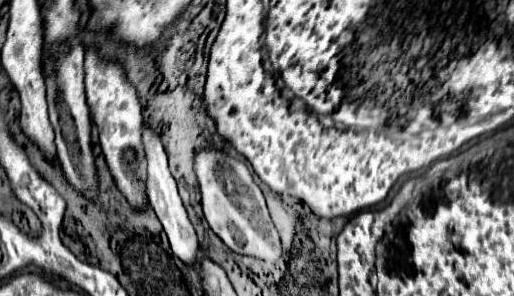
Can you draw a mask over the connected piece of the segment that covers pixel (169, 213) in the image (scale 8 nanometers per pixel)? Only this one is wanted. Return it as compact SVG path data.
M144 125L144 145L146 145L146 161L148 161L148 181L146 181L146 187L148 187L148 199L150 199L150 205L154 209L154 213L158 215L158 219L162 221L164 225L164 231L168 235L168 241L170 241L170 247L174 251L174 255L184 261L184 265L192 267L198 259L198 235L188 219L188 213L182 205L182 199L178 195L178 189L176 189L176 181L168 169L168 159L166 159L166 153L164 153L164 147L160 143L160 137L150 131L146 125Z

